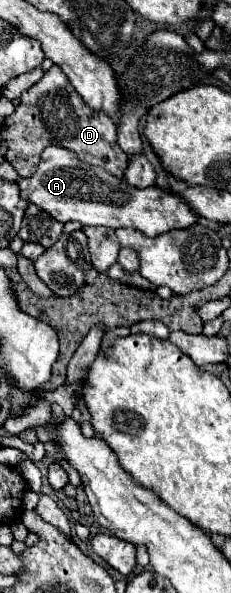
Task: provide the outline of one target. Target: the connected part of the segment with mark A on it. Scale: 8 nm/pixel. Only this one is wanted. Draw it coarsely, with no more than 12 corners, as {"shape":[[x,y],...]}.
{"shape":[[56,145],[22,199],[60,223],[148,237],[198,215],[180,195],[126,185]]}

